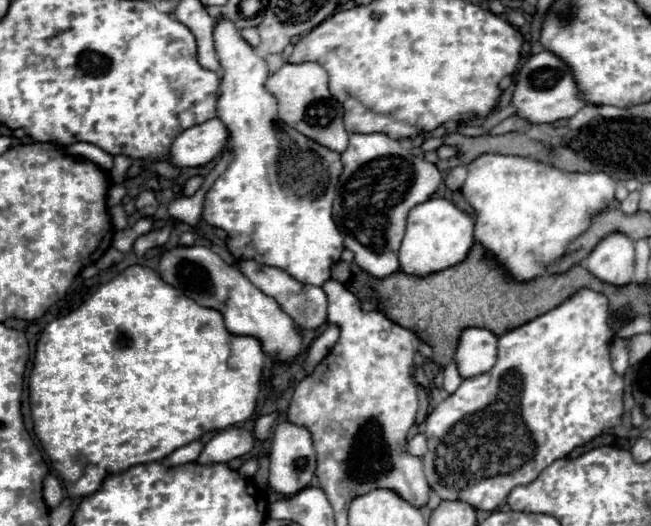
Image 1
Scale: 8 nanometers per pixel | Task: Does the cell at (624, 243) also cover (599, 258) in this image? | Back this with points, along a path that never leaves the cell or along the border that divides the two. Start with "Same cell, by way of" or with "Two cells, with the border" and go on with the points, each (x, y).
Same cell, by way of (599, 257)

